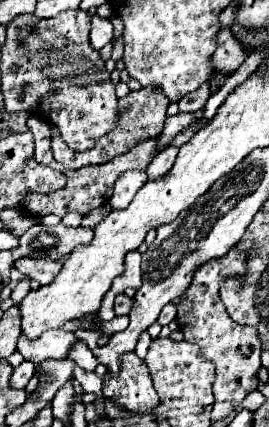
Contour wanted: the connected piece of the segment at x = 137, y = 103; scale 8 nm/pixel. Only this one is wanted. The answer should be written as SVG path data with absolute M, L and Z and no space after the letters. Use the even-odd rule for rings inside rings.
M147 86L147 88L141 88L139 92L131 92L129 96L119 100L119 112L123 112L123 120L119 122L119 126L113 132L109 132L107 136L103 136L103 140L99 140L95 144L95 148L91 148L87 152L75 152L75 150L67 148L67 144L59 136L59 130L55 126L51 126L51 130L53 130L53 140L51 140L53 156L59 164L63 164L65 168L73 168L73 170L89 166L89 164L105 164L105 162L113 160L115 156L129 152L133 146L141 144L143 140L159 136L163 130L163 124L165 124L165 112L167 112L169 104L171 102L163 94L163 90L155 88L155 86Z

